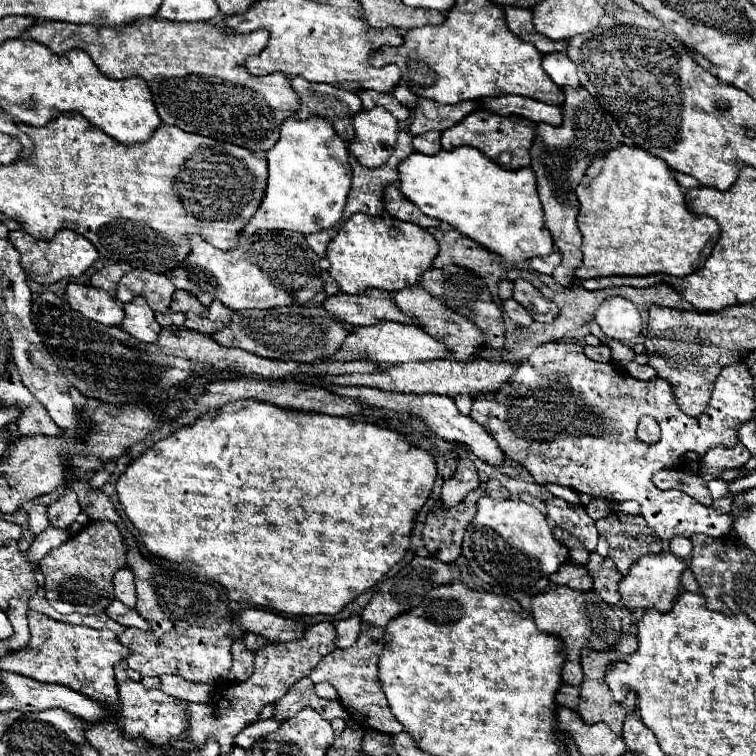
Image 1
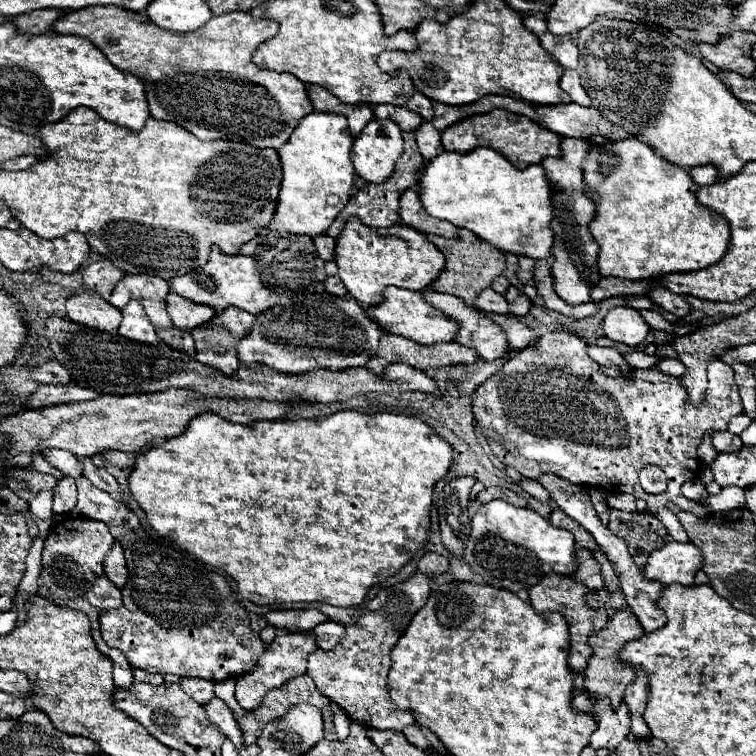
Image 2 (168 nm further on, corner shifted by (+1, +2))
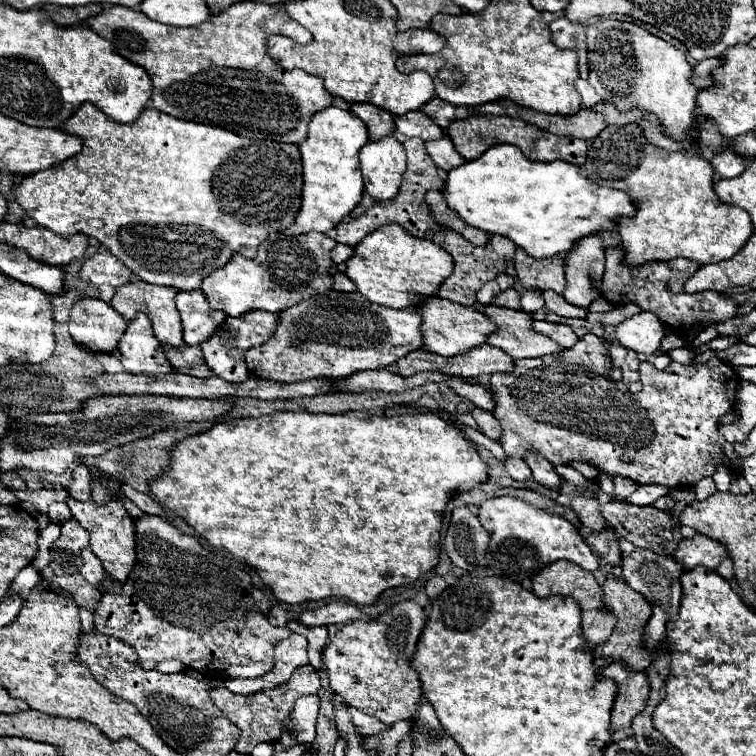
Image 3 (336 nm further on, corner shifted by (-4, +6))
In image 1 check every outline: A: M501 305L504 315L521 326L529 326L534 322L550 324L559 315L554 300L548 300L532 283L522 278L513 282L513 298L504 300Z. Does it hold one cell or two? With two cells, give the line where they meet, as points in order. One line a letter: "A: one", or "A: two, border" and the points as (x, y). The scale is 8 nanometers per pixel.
A: two, border (513, 297), (527, 310), (535, 321)

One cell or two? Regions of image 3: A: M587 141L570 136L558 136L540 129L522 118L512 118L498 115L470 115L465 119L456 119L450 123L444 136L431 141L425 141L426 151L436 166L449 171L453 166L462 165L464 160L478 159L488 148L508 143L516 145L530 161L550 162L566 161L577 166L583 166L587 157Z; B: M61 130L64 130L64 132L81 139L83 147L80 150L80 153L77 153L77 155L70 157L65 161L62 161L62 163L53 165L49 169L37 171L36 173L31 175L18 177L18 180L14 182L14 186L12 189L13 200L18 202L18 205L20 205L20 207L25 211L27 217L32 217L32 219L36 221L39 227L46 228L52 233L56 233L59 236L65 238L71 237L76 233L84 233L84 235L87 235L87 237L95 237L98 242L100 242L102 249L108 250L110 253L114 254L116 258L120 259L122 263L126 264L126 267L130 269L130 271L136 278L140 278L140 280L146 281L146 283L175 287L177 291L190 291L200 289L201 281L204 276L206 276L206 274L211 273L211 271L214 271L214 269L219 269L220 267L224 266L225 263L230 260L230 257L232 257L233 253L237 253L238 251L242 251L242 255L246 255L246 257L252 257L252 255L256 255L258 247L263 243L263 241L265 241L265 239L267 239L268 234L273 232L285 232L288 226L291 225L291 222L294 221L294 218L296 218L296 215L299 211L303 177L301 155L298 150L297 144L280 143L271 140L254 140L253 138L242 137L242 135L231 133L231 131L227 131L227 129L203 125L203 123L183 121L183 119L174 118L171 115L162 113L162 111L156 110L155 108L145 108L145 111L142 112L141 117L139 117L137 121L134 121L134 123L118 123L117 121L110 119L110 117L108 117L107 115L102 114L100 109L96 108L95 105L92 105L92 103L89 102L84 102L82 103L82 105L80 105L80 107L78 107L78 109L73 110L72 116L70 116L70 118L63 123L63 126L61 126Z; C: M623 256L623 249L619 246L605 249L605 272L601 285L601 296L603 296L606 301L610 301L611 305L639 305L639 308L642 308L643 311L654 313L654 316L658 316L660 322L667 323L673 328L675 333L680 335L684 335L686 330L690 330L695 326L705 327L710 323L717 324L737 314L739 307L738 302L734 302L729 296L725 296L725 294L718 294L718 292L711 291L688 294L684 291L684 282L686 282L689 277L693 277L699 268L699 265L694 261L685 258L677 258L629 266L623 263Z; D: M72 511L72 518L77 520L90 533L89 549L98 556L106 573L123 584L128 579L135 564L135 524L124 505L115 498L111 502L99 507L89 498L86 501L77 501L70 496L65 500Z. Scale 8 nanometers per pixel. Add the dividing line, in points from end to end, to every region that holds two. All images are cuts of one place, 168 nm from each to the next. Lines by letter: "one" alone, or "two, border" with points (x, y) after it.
A: two, border (445, 134), (450, 139), (455, 150), (465, 159)
B: one
C: one
D: one

